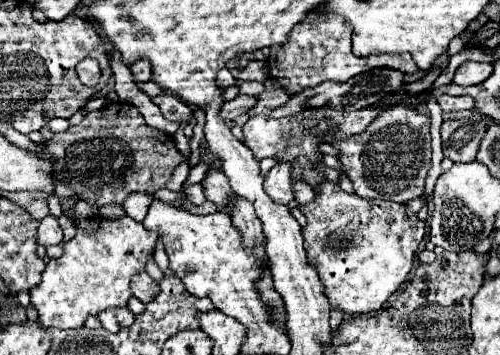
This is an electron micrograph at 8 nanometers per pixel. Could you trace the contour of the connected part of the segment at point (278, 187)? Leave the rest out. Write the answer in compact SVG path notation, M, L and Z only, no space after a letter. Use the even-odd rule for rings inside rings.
M277 162L265 176L265 192L279 204L289 204L293 200L291 190L291 164Z

